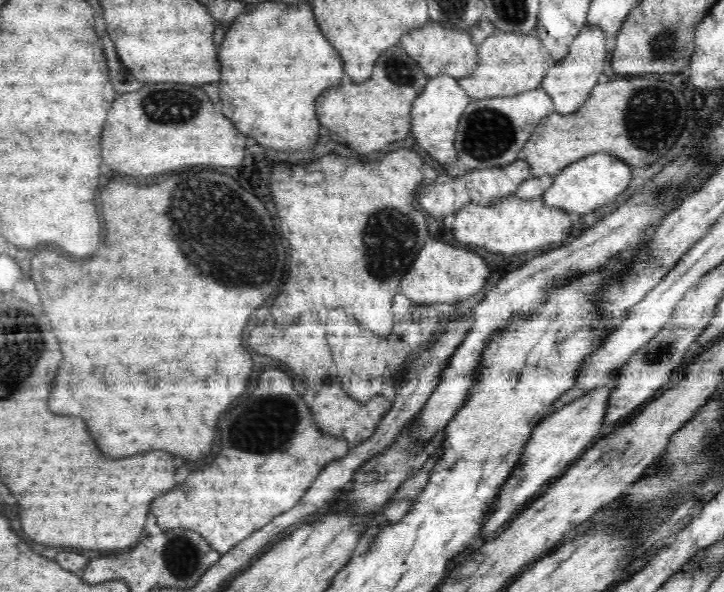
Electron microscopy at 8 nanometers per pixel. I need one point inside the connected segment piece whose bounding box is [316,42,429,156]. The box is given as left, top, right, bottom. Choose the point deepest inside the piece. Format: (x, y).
(367, 116)

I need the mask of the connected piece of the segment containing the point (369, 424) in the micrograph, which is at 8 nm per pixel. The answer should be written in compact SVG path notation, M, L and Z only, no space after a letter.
M333 373L323 382L315 392L315 399L311 406L314 422L327 435L341 436L349 442L349 446L358 446L367 439L378 426L379 419L390 410L390 402L384 396L374 395L371 399L359 400L346 393L340 380Z

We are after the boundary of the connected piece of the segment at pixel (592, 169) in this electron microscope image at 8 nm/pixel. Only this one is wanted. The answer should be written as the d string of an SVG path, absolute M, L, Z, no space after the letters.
M598 151L596 154L586 155L559 171L551 186L544 192L543 202L546 206L561 207L566 212L576 212L582 217L589 212L598 212L616 203L617 196L627 190L631 169L625 160L619 159L612 151Z

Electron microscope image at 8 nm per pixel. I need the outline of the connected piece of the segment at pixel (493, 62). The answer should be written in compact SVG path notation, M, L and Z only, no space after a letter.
M496 31L477 46L477 55L476 70L459 80L461 89L471 100L512 96L541 87L547 68L553 63L534 33Z

